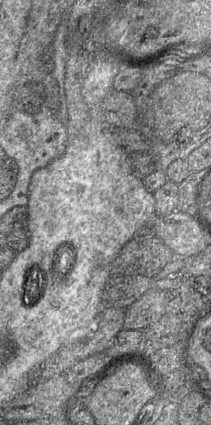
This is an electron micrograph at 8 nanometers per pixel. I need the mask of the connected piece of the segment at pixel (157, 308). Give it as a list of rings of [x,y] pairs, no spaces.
[[[150,288],[125,309],[124,329],[145,330],[167,312],[167,292]]]

